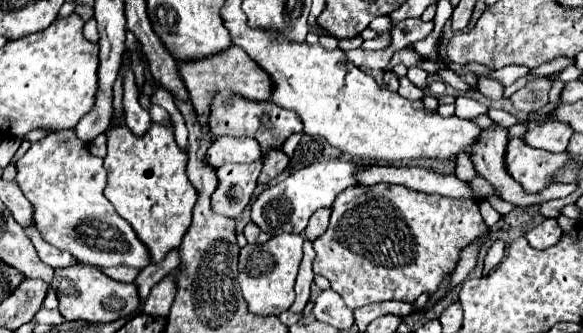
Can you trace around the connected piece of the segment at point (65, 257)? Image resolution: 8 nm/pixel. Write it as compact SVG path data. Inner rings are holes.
M25 230L25 234L31 238L33 246L35 246L37 252L39 252L39 258L41 258L45 264L49 264L49 266L53 266L53 268L63 268L63 266L75 266L75 264L79 264L79 260L77 260L73 254L63 252L63 250L57 250L55 246L49 246L49 244L39 236L39 232Z

